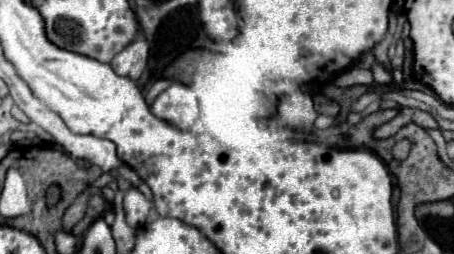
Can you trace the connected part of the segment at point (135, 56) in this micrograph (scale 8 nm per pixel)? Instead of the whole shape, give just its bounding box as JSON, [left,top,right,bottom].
[111,31,149,81]

